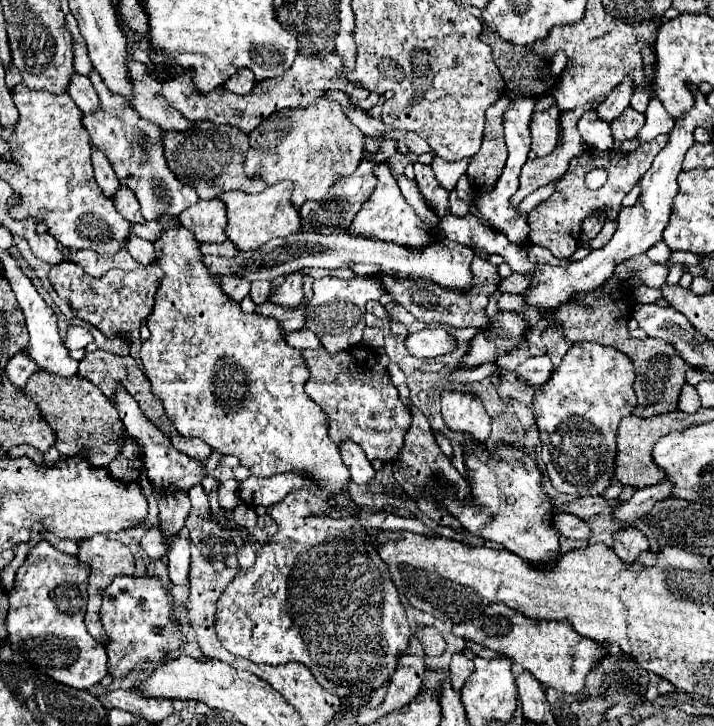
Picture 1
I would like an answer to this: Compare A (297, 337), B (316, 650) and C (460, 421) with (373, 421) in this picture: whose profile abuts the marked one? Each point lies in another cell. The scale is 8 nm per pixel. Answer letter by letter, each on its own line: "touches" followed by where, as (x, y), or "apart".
A: touches (311, 347)
B: touches (314, 401)
C: apart

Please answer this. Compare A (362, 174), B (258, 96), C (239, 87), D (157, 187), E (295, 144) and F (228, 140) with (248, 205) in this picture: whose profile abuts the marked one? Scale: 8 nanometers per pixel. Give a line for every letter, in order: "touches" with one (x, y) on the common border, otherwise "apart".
A: touches (299, 219)
B: apart
C: apart
D: apart
E: touches (290, 193)
F: touches (241, 191)

